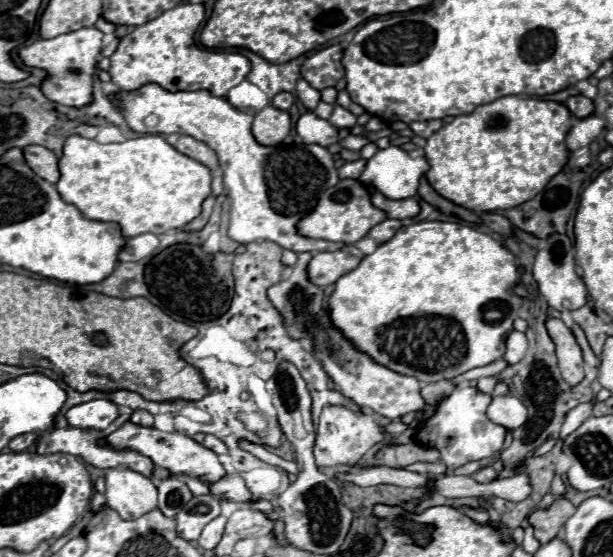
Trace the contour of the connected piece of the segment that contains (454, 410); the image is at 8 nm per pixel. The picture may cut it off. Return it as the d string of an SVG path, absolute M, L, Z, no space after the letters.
M456 386L454 392L444 398L434 412L434 416L426 422L420 422L416 428L416 440L426 446L434 446L440 450L440 460L446 462L448 472L454 472L458 466L464 466L472 460L484 460L492 458L502 450L506 428L500 424L494 424L486 414L482 406L470 408L469 402L490 402L492 398L488 394L482 394L476 386Z

